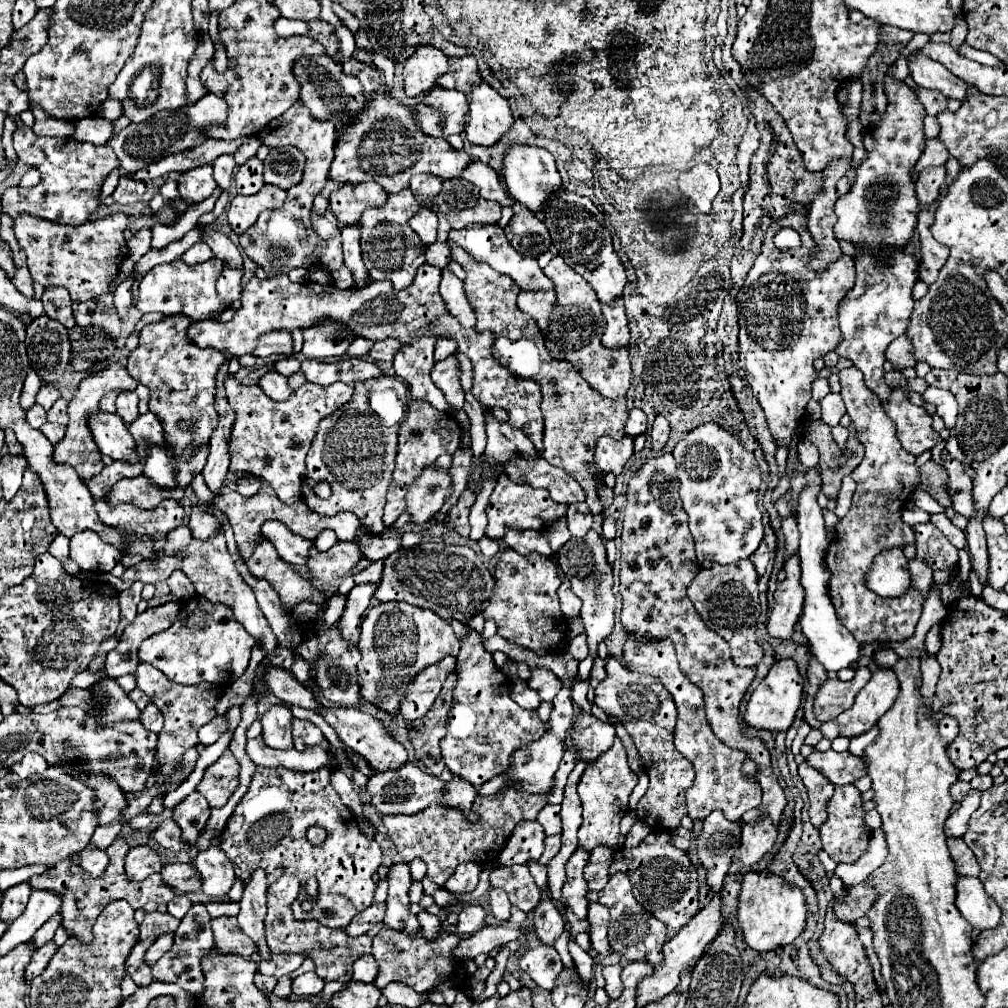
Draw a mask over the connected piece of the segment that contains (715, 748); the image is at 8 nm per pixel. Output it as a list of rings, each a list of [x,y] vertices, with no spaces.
[[[627,635],[625,649],[623,649],[623,663],[627,665],[627,669],[635,673],[649,673],[657,677],[675,699],[675,705],[679,711],[677,727],[675,727],[675,749],[679,749],[681,755],[685,755],[695,767],[695,781],[685,795],[687,815],[691,819],[705,819],[711,811],[723,811],[727,819],[739,821],[745,811],[757,807],[761,803],[759,785],[755,785],[751,779],[743,777],[741,773],[741,763],[747,757],[745,751],[727,747],[711,731],[711,725],[707,723],[705,711],[703,711],[703,703],[705,703],[703,691],[699,691],[699,687],[687,681],[687,677],[681,673],[671,639],[639,641],[633,635]]]

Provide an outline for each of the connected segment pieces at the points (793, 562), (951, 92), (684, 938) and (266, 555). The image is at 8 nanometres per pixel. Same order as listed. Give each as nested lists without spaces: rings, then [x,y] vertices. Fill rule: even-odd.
[[[793,553],[785,561],[785,581],[777,585],[775,607],[769,617],[767,631],[771,637],[789,639],[793,635],[793,625],[797,623],[803,611],[803,585],[799,583],[799,555]]]
[[[921,53],[911,57],[911,77],[917,85],[935,89],[945,97],[953,97],[957,101],[967,99],[967,83],[963,83],[963,79],[955,79],[955,75],[951,75],[951,71],[947,71],[941,63]]]
[[[715,893],[713,899],[705,907],[701,907],[689,919],[687,925],[683,925],[683,929],[675,935],[675,939],[671,939],[671,941],[665,943],[665,963],[657,965],[655,973],[639,983],[639,989],[637,989],[639,991],[637,1007],[643,1007],[643,1005],[647,1005],[651,1001],[657,1001],[663,995],[671,993],[679,985],[679,979],[681,979],[683,971],[689,971],[695,965],[695,961],[703,955],[703,949],[715,939],[715,935],[719,933],[721,927],[723,927],[723,921],[721,921],[721,893]]]
[[[259,537],[255,543],[255,551],[251,559],[247,561],[247,567],[251,575],[267,579],[275,591],[281,597],[281,603],[287,611],[291,611],[297,603],[301,601],[313,601],[313,603],[323,603],[325,597],[323,591],[313,587],[305,577],[297,575],[275,551],[275,547],[265,539]]]

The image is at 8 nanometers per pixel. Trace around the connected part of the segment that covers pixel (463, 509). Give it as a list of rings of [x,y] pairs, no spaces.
[[[463,491],[457,505],[447,513],[445,521],[451,521],[455,531],[463,537],[469,537],[469,511],[471,511],[471,505],[475,503],[475,495],[471,495],[471,491]]]

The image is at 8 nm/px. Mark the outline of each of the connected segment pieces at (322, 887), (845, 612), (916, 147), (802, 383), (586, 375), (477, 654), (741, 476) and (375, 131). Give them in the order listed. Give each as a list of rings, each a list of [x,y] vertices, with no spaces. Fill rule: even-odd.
[[[259,767],[249,791],[227,821],[221,849],[235,865],[235,875],[243,881],[247,881],[251,871],[257,867],[265,869],[269,883],[275,883],[279,875],[285,873],[293,873],[301,885],[305,885],[309,877],[317,877],[317,911],[301,911],[299,903],[307,899],[301,889],[299,897],[291,905],[295,919],[315,919],[327,927],[347,927],[351,919],[365,911],[373,901],[377,883],[371,875],[381,865],[381,847],[359,831],[355,815],[339,803],[339,795],[335,795],[335,789],[329,785],[329,775],[331,773],[325,767],[311,773],[291,771],[285,767]],[[313,825],[327,829],[327,839],[319,847],[305,839],[307,829]]]
[[[849,367],[849,369],[841,369],[839,371],[839,383],[841,383],[841,397],[843,397],[843,403],[847,407],[847,415],[851,417],[855,429],[857,429],[857,439],[863,443],[865,447],[865,457],[863,461],[855,467],[855,471],[851,473],[851,477],[855,479],[857,483],[857,489],[853,493],[853,501],[851,501],[851,509],[849,513],[839,519],[839,525],[837,525],[837,537],[835,541],[829,545],[827,549],[827,555],[825,555],[825,563],[831,571],[831,579],[829,579],[829,595],[831,595],[831,601],[837,609],[837,617],[839,621],[851,631],[851,635],[859,641],[859,643],[871,643],[871,641],[903,641],[907,637],[913,635],[915,631],[915,625],[919,621],[919,615],[921,615],[921,607],[923,607],[923,599],[885,599],[885,597],[879,597],[875,595],[867,583],[865,583],[865,577],[875,561],[875,557],[881,553],[881,551],[889,551],[889,549],[905,549],[907,545],[913,545],[915,543],[915,533],[913,533],[913,527],[907,525],[903,519],[901,519],[901,513],[903,513],[903,507],[905,503],[909,501],[911,493],[915,493],[919,489],[919,481],[915,475],[921,475],[919,473],[919,465],[917,465],[917,457],[911,455],[909,451],[903,451],[899,439],[895,437],[895,423],[891,423],[891,417],[883,411],[881,403],[879,403],[879,397],[869,389],[865,387],[865,381],[863,381],[863,373],[855,367]]]
[[[891,77],[885,79],[885,93],[889,105],[883,121],[877,127],[867,129],[863,137],[867,157],[857,169],[857,179],[851,191],[839,197],[835,203],[835,237],[845,239],[853,245],[879,247],[881,243],[887,243],[893,247],[903,247],[911,239],[917,225],[919,205],[915,199],[911,169],[917,163],[925,143],[925,109],[905,83],[899,83]]]
[[[793,203],[791,211],[771,223],[771,229],[765,231],[761,253],[757,255],[753,267],[745,277],[745,285],[737,293],[737,311],[739,311],[739,367],[745,371],[745,377],[753,389],[753,395],[759,399],[759,405],[765,411],[769,429],[777,443],[789,445],[791,433],[795,425],[799,425],[805,417],[805,405],[811,399],[811,383],[817,379],[817,371],[813,361],[823,357],[827,351],[833,351],[839,343],[841,331],[837,325],[837,305],[843,295],[855,283],[855,265],[849,255],[841,255],[833,263],[825,267],[825,271],[809,269],[811,259],[817,253],[817,243],[811,239],[807,231],[807,207],[801,203]],[[789,225],[797,229],[803,237],[803,247],[791,253],[781,253],[773,245],[773,229]]]
[[[559,255],[549,261],[543,273],[555,283],[557,305],[559,305],[557,321],[555,317],[551,317],[551,327],[549,327],[549,333],[545,335],[547,349],[555,359],[569,359],[575,365],[575,369],[583,375],[583,379],[591,387],[595,387],[601,395],[609,399],[623,397],[631,383],[629,347],[619,347],[619,349],[603,347],[601,335],[605,331],[605,319],[601,315],[601,305],[595,291]]]
[[[473,627],[467,639],[461,639],[461,651],[455,665],[455,703],[447,717],[447,737],[441,741],[441,755],[451,773],[463,777],[471,785],[483,785],[495,775],[503,775],[511,765],[511,755],[545,733],[545,725],[535,711],[519,707],[505,687],[507,677],[497,669],[489,651],[485,651],[481,633]]]
[[[703,423],[689,431],[673,449],[673,457],[677,461],[677,477],[679,477],[679,495],[683,499],[683,509],[689,515],[689,529],[695,539],[697,561],[701,567],[709,567],[713,561],[727,565],[739,559],[751,557],[751,553],[759,547],[763,539],[763,521],[757,505],[759,487],[761,487],[761,471],[759,463],[751,451],[747,451],[735,435],[717,423]]]
[[[377,95],[367,101],[367,107],[341,131],[329,177],[347,183],[375,181],[387,193],[399,193],[409,187],[409,177],[415,173],[453,179],[471,163],[473,157],[465,151],[453,149],[445,139],[425,135],[409,117],[409,109],[403,103],[397,103],[389,95]]]

